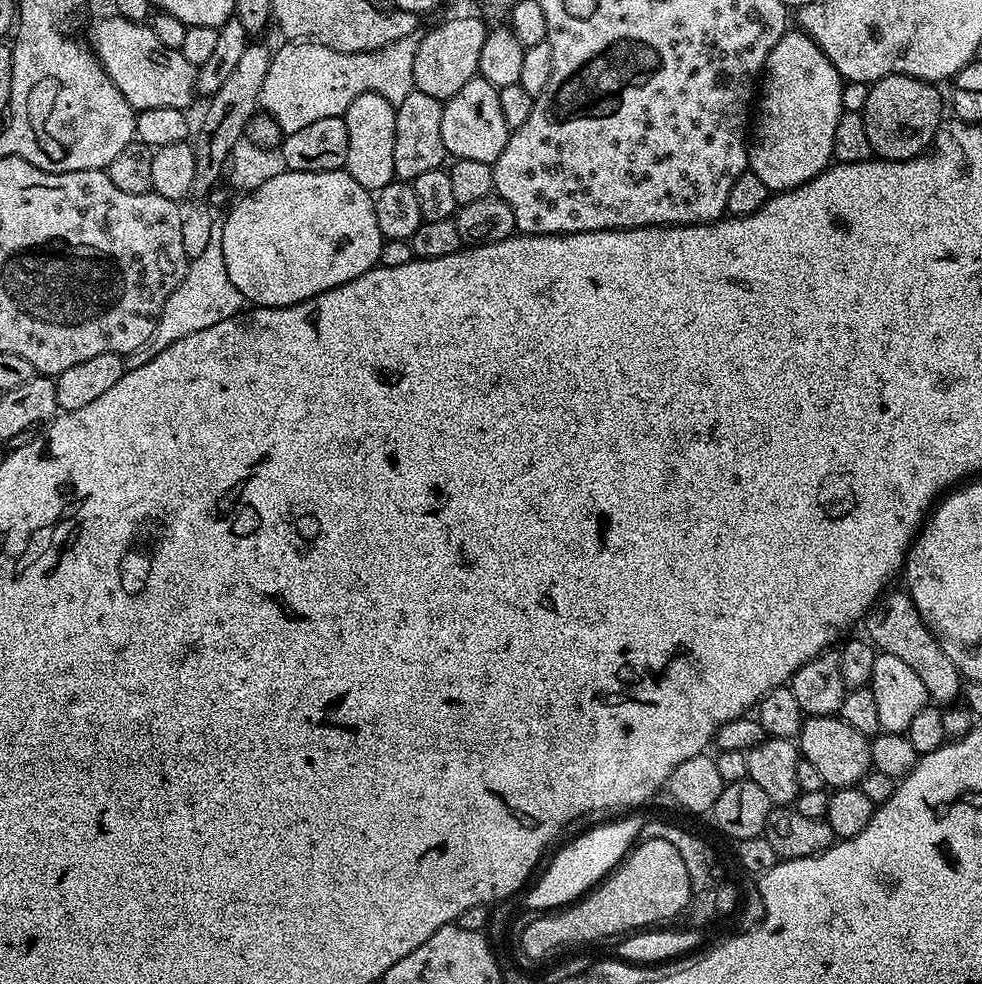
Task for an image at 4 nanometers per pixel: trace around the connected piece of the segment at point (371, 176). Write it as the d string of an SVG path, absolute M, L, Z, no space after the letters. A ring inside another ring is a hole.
M363 92L350 102L343 114L350 134L350 150L346 153L344 168L358 182L358 186L375 192L394 178L394 118L396 109L382 94Z

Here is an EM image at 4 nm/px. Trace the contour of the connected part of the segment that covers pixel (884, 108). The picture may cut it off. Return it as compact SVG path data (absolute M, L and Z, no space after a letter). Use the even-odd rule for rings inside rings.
M883 76L869 87L866 106L862 113L866 122L866 135L870 137L873 157L882 160L913 160L915 156L923 156L931 149L936 131L942 127L945 119L946 100L940 97L935 83L919 80L913 76Z

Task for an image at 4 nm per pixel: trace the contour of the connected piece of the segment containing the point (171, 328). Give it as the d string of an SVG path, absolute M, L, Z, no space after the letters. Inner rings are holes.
M218 214L208 228L206 242L199 252L189 261L186 274L182 282L178 284L174 292L167 298L159 322L156 324L155 333L142 347L132 350L124 356L124 369L137 369L150 362L168 345L172 345L182 338L196 334L209 326L217 325L226 318L237 316L245 305L245 298L230 281L226 273L225 259L222 253L224 216Z

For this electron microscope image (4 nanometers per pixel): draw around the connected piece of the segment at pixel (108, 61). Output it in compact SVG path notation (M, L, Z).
M109 14L105 20L93 26L86 40L100 59L100 65L106 70L110 82L122 90L126 102L130 102L130 106L137 112L154 110L154 106L191 109L192 96L197 95L197 67L188 62L180 50L162 46L158 34L154 34L147 23Z

